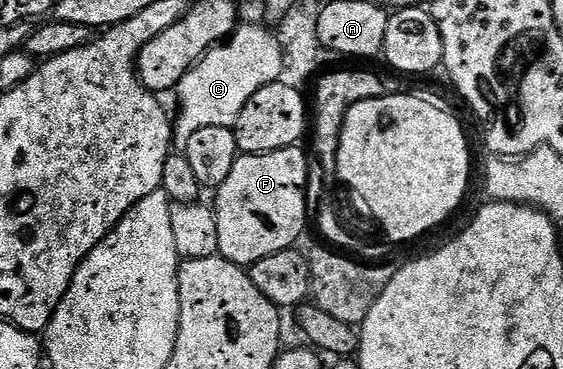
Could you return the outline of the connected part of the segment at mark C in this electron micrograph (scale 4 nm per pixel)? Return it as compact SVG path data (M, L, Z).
M238 25L228 39L205 53L205 57L190 68L175 91L181 97L181 115L175 118L175 138L184 144L199 128L233 127L239 112L267 84L278 81L285 68L283 42L261 26Z

